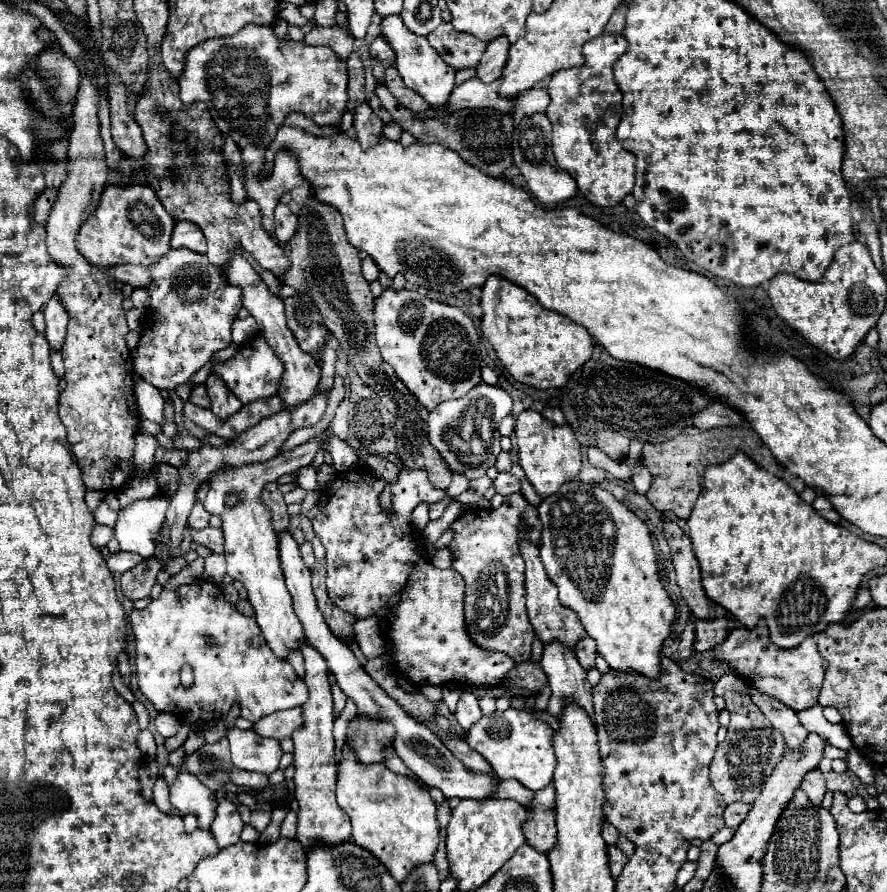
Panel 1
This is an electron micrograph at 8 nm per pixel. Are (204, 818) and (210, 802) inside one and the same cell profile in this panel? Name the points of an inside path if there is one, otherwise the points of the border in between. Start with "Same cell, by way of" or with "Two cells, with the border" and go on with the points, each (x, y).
Same cell, by way of (206, 810)

